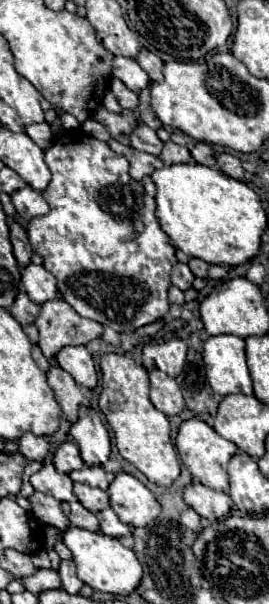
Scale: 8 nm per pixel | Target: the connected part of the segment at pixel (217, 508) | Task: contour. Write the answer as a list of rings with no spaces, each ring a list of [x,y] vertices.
[[[198,481],[188,485],[184,489],[184,501],[188,507],[192,507],[200,517],[208,521],[218,521],[230,515],[232,499],[226,493],[214,491]]]

